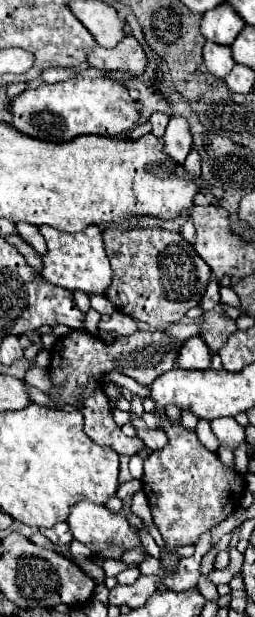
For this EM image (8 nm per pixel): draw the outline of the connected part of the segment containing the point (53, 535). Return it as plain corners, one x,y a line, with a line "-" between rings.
57,523
57,525
49,527
49,529
39,529
39,531
41,531
45,537
49,537
53,543
69,545
69,543
71,543
71,539
73,539
73,535
71,535
71,531
69,531
67,523

